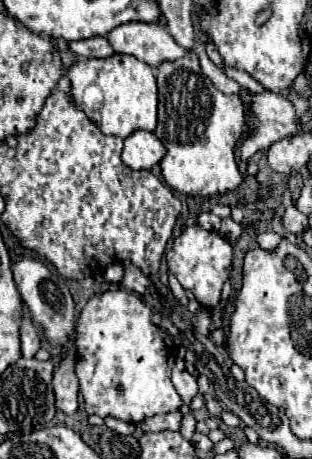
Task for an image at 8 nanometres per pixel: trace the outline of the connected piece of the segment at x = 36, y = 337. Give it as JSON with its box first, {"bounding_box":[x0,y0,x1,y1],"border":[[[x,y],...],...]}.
{"bounding_box":[20,316,40,358],"border":[[[26,316],[22,320],[20,338],[22,338],[22,356],[24,358],[34,358],[38,348],[40,348],[40,328],[32,322],[30,316]]]}

